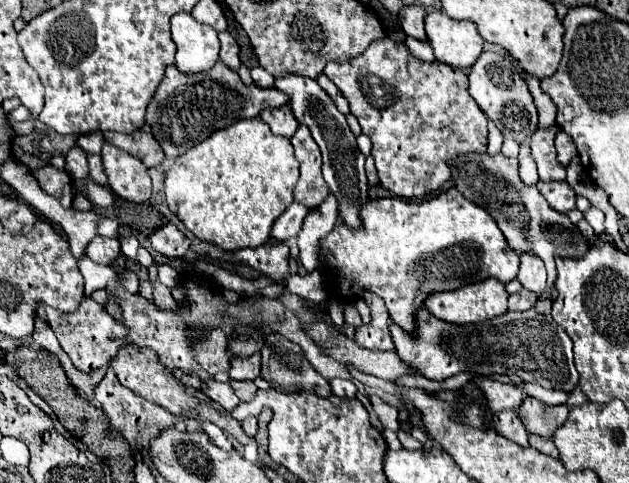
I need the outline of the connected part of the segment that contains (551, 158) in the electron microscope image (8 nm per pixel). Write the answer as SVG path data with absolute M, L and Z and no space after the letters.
M550 126L548 129L538 129L531 138L531 156L537 164L539 179L566 180L566 170L558 166L556 160L555 138L558 134L558 126Z

